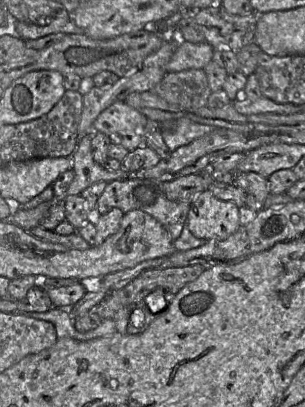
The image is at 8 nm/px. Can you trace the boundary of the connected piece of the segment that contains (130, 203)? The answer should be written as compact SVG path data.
M128 178L114 180L106 184L106 187L98 199L95 216L101 216L113 208L119 208L124 213L131 210L141 210L158 220L167 230L171 240L174 241L181 235L190 209L189 202L175 202L169 200L163 190L164 182L155 179Z

